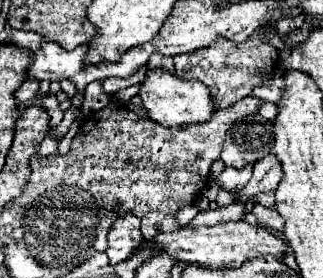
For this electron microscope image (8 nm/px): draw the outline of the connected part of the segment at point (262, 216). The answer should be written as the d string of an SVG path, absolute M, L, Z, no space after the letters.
M256 203L254 209L252 209L252 213L256 215L256 219L258 219L264 227L274 229L274 231L282 231L284 223L282 223L282 217L278 215L276 209L268 209L268 207L262 207L260 203Z

